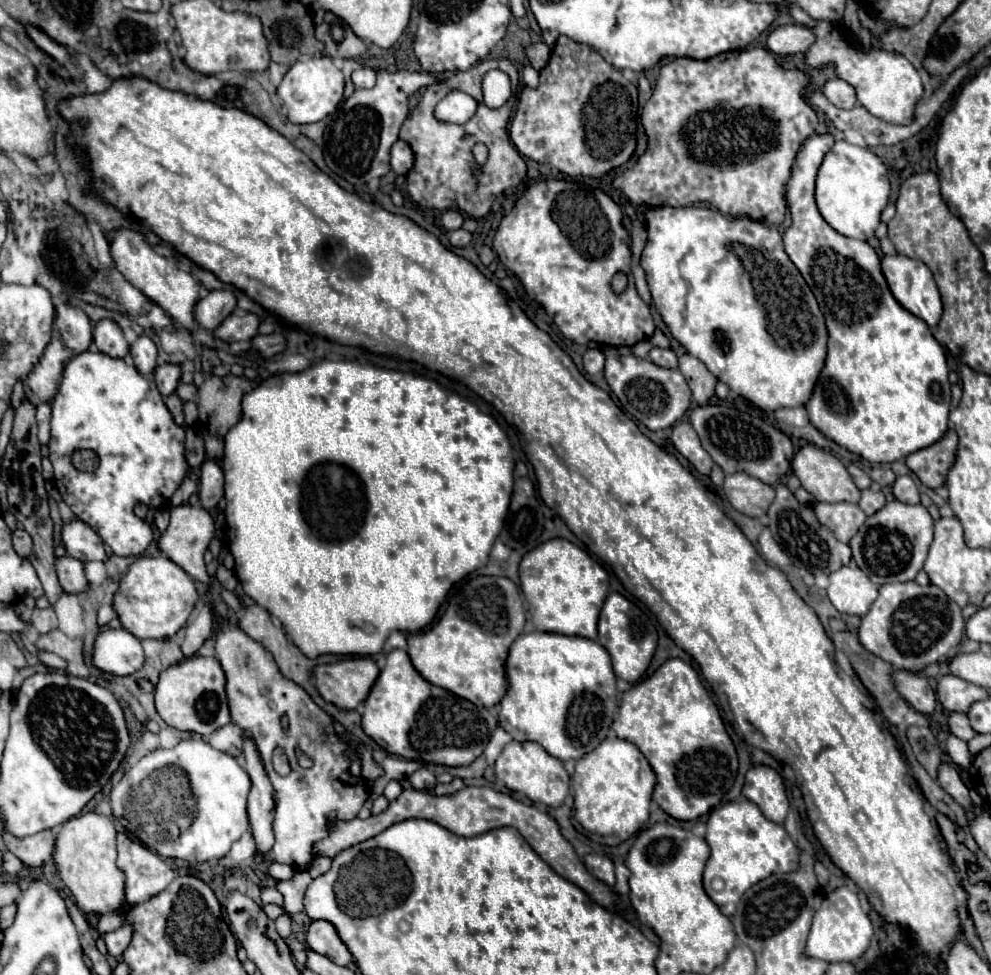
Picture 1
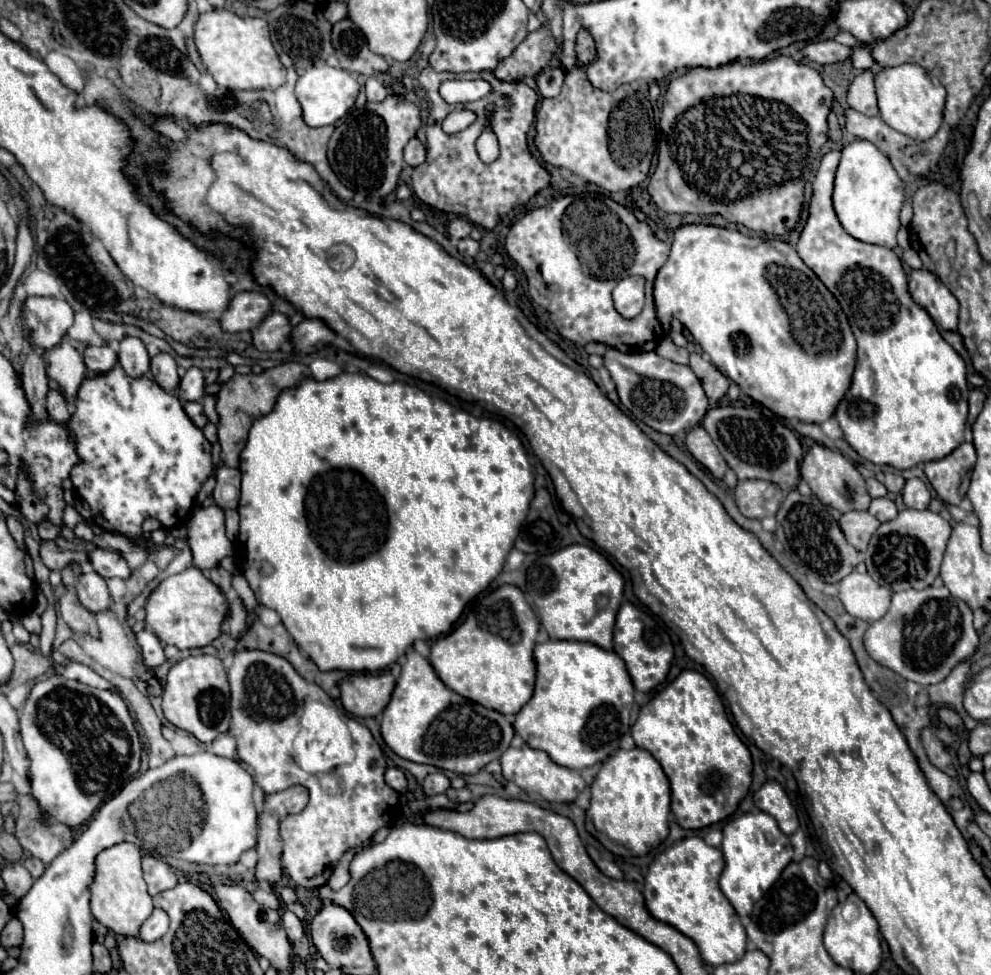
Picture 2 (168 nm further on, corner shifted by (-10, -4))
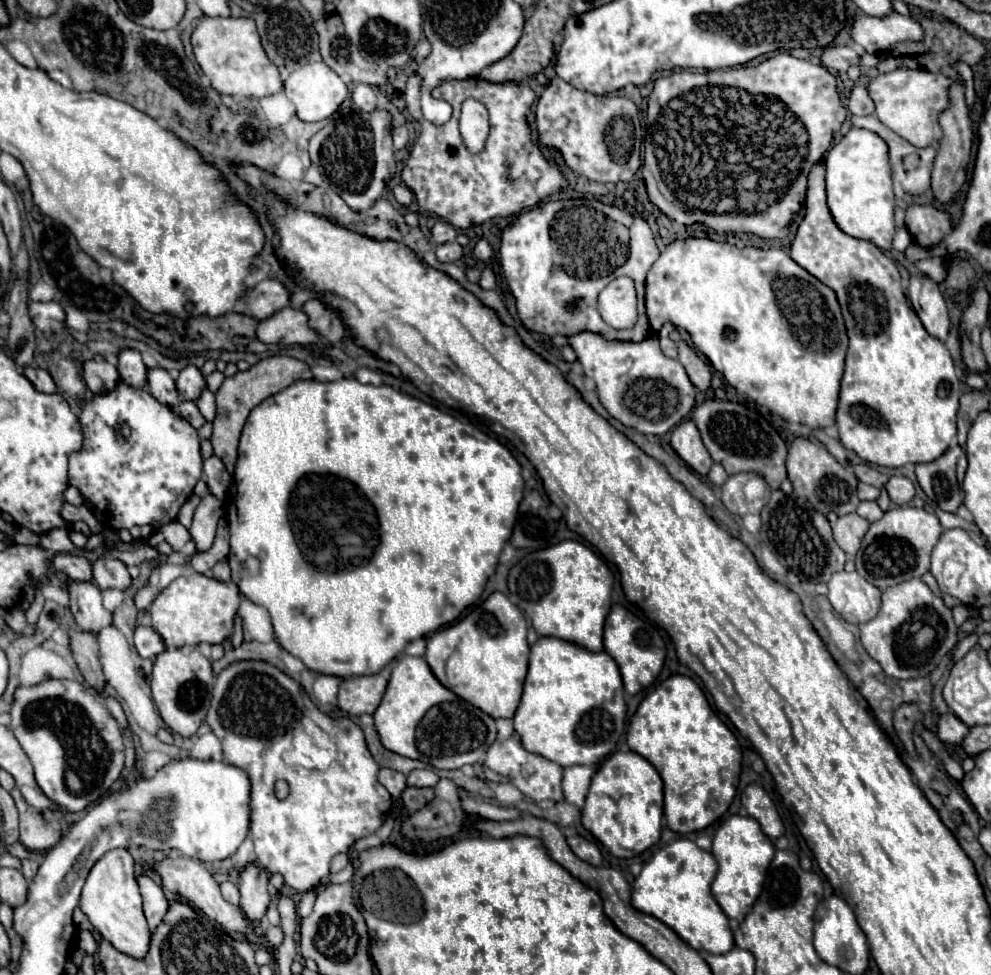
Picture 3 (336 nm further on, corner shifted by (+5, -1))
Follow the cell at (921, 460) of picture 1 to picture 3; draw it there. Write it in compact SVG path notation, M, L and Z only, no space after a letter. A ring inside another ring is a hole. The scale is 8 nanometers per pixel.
M952 444L938 460L916 466L918 484L930 500L934 500L942 510L956 512L964 500L964 490L958 486L956 468L964 456L964 450L958 444Z

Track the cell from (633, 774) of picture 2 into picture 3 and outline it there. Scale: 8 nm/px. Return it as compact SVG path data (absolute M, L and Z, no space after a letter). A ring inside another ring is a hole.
M614 752L592 778L582 824L616 858L634 858L660 840L664 814L662 778L656 768L636 752Z

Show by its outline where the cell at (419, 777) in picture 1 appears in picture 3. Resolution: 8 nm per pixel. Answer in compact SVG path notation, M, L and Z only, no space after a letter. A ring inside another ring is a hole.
M412 770L408 774L408 786L416 786L416 788L424 788L424 786L436 786L438 784L438 776L432 770Z

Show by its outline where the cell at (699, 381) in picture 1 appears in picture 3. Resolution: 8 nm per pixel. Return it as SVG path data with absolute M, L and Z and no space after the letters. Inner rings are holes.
M684 340L678 342L678 360L682 362L682 366L686 368L686 374L688 378L692 380L692 384L706 392L710 388L710 378L712 378L712 370L710 370L710 364L698 356Z

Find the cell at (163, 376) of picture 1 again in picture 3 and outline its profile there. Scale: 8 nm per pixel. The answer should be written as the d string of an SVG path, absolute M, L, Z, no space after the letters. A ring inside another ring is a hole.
M186 366L176 380L176 388L184 400L196 402L200 398L202 390L206 388L206 378L202 376L202 372L196 366Z

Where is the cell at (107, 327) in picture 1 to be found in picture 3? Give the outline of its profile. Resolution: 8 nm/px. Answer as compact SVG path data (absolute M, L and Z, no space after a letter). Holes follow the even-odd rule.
M122 350L118 356L118 372L124 384L132 388L144 388L146 386L146 372L148 368L142 362L142 356L138 350Z

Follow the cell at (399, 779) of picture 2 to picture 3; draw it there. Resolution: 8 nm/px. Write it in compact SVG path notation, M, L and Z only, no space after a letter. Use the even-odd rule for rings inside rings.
M380 768L378 780L380 780L380 784L382 784L394 798L400 798L402 790L406 788L406 776L404 776L402 772L392 770L392 768Z

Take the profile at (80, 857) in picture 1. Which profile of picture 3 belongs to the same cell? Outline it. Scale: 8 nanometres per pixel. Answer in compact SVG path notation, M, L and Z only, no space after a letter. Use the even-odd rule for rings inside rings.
M126 848L110 850L108 854L105 854L92 866L92 870L86 878L86 884L82 888L80 908L90 918L90 924L102 934L102 938L108 940L116 950L120 950L122 954L128 954L132 958L144 958L148 954L152 932L150 932L148 922L146 922L144 912L142 912L142 898L140 898L136 876L134 876L134 860L132 860L132 856Z

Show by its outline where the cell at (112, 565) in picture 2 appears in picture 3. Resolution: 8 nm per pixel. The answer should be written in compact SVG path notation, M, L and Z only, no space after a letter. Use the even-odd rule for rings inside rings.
M112 556L98 558L92 564L92 572L94 572L94 582L100 590L106 590L106 588L126 590L132 584L132 576L130 576L126 564L122 564L120 560L116 560Z

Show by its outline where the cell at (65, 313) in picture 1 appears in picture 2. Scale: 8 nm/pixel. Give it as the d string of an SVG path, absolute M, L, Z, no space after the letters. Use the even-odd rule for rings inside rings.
M89 345L83 351L83 361L91 373L105 373L115 365L117 353L109 345L101 345L101 347Z

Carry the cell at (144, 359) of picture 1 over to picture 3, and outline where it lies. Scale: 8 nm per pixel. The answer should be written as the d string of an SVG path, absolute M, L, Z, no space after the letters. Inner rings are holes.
M162 368L148 370L148 390L160 404L164 404L168 408L176 408L176 404L182 402L180 394L176 390L174 378Z

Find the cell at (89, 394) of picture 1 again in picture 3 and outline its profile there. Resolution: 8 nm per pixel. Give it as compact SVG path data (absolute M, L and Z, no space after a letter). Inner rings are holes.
M120 382L120 384L116 386L116 390L106 392L106 394L100 394L100 396L94 396L92 400L88 400L88 402L84 404L84 408L82 408L80 424L82 424L82 428L84 428L84 446L82 446L80 452L76 452L76 454L70 456L70 484L76 486L76 488L98 490L96 494L102 494L100 490L106 490L106 494L110 494L110 490L112 490L112 502L106 502L106 500L100 500L100 498L98 498L96 502L88 502L88 504L92 506L92 510L96 512L96 516L98 516L96 520L100 520L104 526L110 526L110 528L114 528L114 530L120 530L120 528L128 528L128 530L130 530L132 526L144 526L144 524L150 524L152 528L158 530L158 528L162 528L164 524L174 522L176 516L178 516L178 512L180 512L180 508L182 508L182 504L192 496L194 486L196 486L196 482L198 482L200 476L202 476L202 456L200 456L200 438L198 438L198 432L196 432L184 418L176 416L168 406L160 404L150 392L130 388L130 386L124 384L124 382Z

